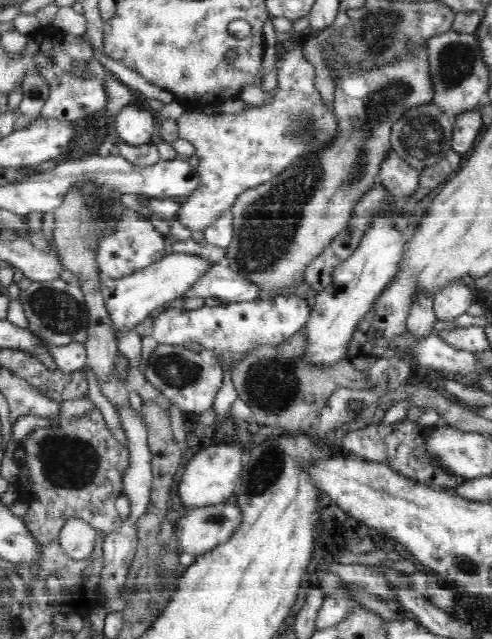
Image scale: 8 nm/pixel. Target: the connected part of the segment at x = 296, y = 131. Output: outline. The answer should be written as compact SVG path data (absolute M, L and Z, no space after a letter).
M297 41L287 47L275 63L277 88L265 104L247 105L245 112L235 116L185 112L177 118L178 135L195 146L199 160L199 188L188 195L176 215L191 232L205 230L242 192L275 178L309 151L319 151L336 133L334 108L327 108L315 87L315 68L305 58L303 44Z

